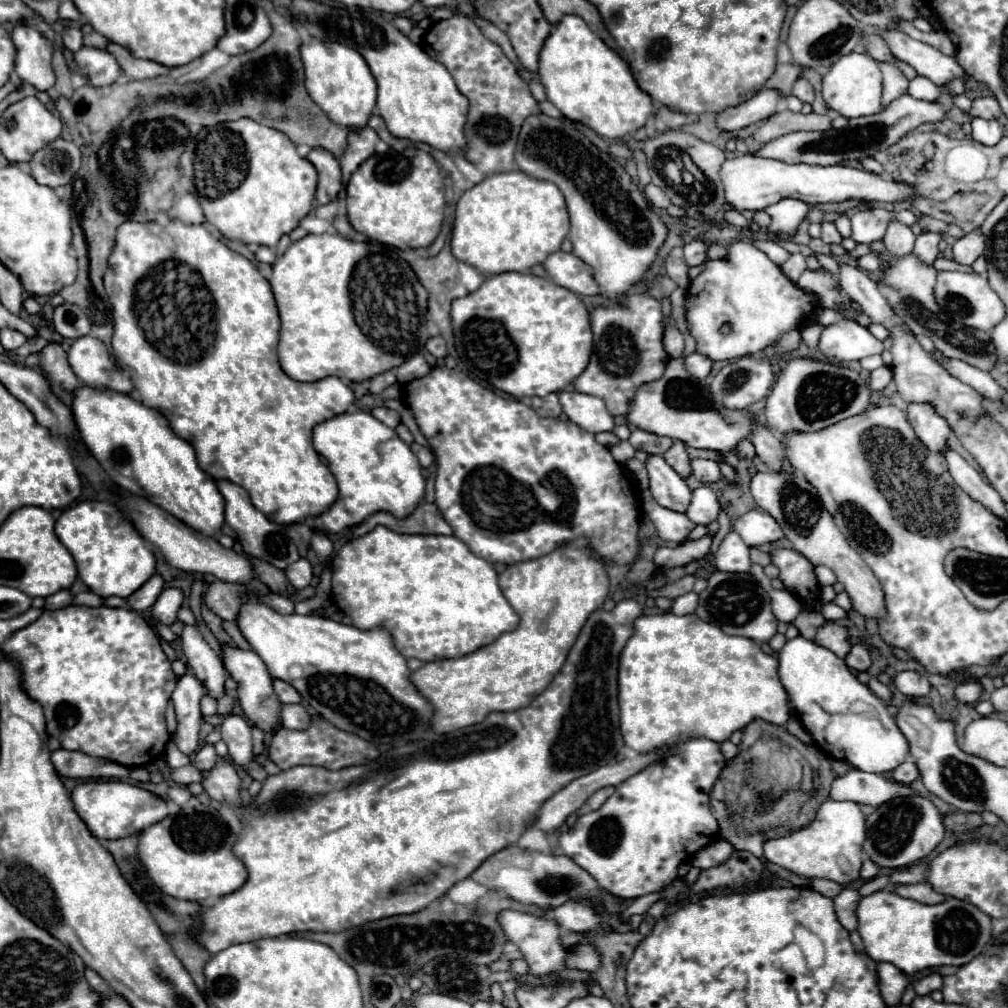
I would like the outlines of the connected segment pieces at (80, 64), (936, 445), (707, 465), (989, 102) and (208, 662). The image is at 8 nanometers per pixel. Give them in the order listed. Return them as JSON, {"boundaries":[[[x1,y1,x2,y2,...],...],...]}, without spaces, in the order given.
{"boundaries":[[[81,47,75,53,75,63,77,71,85,75,93,87,111,85,117,81,119,75,123,75,121,67,117,65,117,59,105,49]],[[911,403,907,407,909,423,915,429,919,441,929,449,929,453,945,453,951,427,943,417,935,413,931,405]],[[693,459,693,461,691,461,691,467,693,467,693,475,695,475,701,483,713,483,713,481,721,479,719,463,715,463,715,461]],[[991,95,991,97,975,99,969,115,971,117,983,117,983,119,999,119,1003,113,1001,113,1001,107,997,105,997,99]],[[191,625,183,629,181,643,189,659,189,669,207,689,207,695,213,699,221,699,225,695,225,679,227,679,223,661,215,655,215,651,203,641,203,637]]]}

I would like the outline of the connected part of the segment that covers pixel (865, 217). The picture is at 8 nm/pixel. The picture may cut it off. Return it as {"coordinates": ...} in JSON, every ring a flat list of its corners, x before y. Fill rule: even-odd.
{"coordinates":[[889,209,857,211,851,217,851,227,853,227,851,237,857,243,879,241,879,239,883,239,887,225,891,221,901,221,903,225,913,225,917,221,917,217,911,211,889,211]]}

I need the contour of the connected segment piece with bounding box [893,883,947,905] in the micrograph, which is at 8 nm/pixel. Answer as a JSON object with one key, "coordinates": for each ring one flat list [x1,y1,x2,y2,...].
{"coordinates":[[917,883,917,885,899,885,893,889,897,895,901,897,907,897,907,899,915,899,919,903,925,903,925,905,937,905,941,901,947,901,945,895,941,893,935,893,931,889,929,883]]}

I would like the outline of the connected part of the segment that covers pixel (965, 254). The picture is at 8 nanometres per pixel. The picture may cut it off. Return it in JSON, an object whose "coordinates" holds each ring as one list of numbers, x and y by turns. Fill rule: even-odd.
{"coordinates":[[971,231,965,237,957,239,953,245,953,261,961,265,973,265,973,261,983,255,985,249,985,237,979,231]]}

